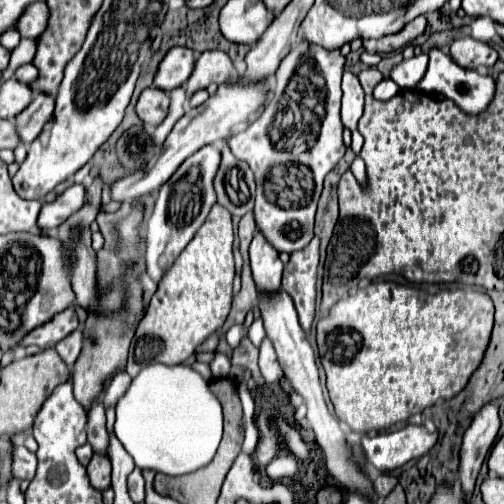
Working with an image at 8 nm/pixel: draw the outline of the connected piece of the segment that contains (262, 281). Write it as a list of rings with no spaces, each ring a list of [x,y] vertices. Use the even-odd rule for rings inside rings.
[[[258,232],[254,234],[254,240],[250,244],[250,268],[258,292],[276,294],[280,290],[282,262],[276,248],[266,244],[266,238]]]

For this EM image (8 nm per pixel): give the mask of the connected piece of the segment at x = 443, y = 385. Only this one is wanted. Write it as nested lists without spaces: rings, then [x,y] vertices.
[[[372,282],[360,288],[356,296],[340,300],[330,314],[316,324],[316,342],[336,416],[354,432],[380,432],[380,428],[384,430],[396,422],[408,420],[412,414],[420,414],[438,400],[456,396],[482,362],[492,326],[494,306],[484,292],[441,290],[429,294],[396,282]]]

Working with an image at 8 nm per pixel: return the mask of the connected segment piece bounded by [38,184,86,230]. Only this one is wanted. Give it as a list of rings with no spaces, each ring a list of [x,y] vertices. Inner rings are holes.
[[[72,184],[54,202],[42,204],[42,212],[38,216],[38,228],[42,230],[58,228],[66,218],[70,218],[84,206],[84,196],[86,196],[84,184]]]

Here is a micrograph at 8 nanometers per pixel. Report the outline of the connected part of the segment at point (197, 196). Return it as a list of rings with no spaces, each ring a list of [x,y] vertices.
[[[206,146],[190,156],[174,176],[158,190],[154,210],[148,218],[146,228],[146,272],[152,280],[160,282],[162,274],[172,266],[176,256],[194,238],[198,228],[204,224],[210,208],[216,202],[214,196],[214,172],[218,172],[220,148]]]

